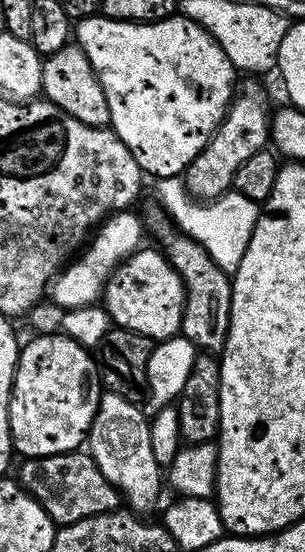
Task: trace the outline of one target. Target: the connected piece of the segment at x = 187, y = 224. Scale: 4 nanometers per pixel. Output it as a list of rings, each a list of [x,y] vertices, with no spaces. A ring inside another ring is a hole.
[[[180,176],[163,177],[156,182],[156,198],[164,206],[165,212],[173,218],[173,224],[191,239],[195,239],[226,271],[236,270],[237,264],[247,251],[247,243],[255,231],[259,216],[258,202],[247,199],[247,195],[235,192],[224,193],[212,201],[196,200]]]

